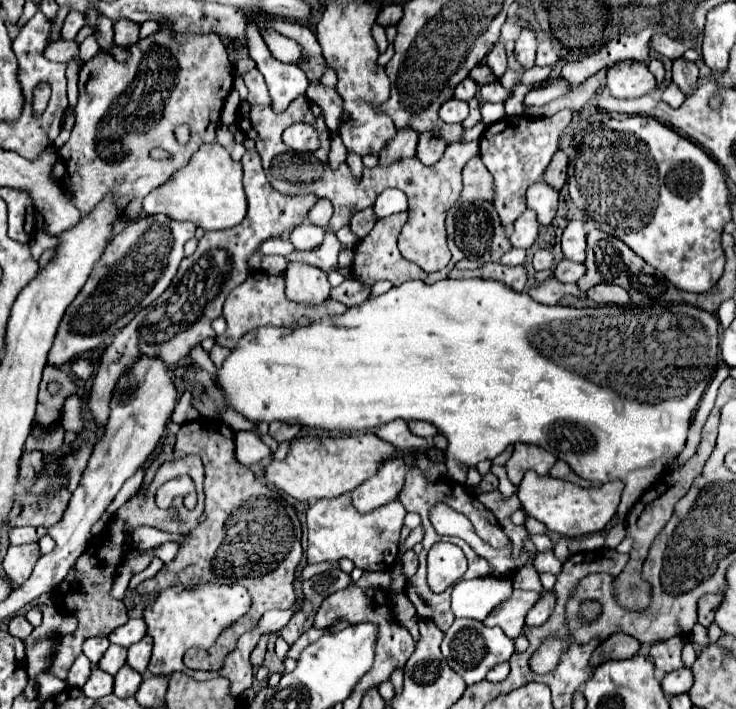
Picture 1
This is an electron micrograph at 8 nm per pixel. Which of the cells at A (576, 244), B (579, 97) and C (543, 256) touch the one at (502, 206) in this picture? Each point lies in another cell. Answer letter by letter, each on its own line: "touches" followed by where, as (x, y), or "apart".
A: apart
B: touches (550, 114)
C: apart

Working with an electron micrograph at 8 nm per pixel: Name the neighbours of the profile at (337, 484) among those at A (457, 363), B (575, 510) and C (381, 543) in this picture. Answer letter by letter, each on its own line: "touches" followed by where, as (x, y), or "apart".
A: touches (364, 430)
B: apart
C: touches (329, 498)

